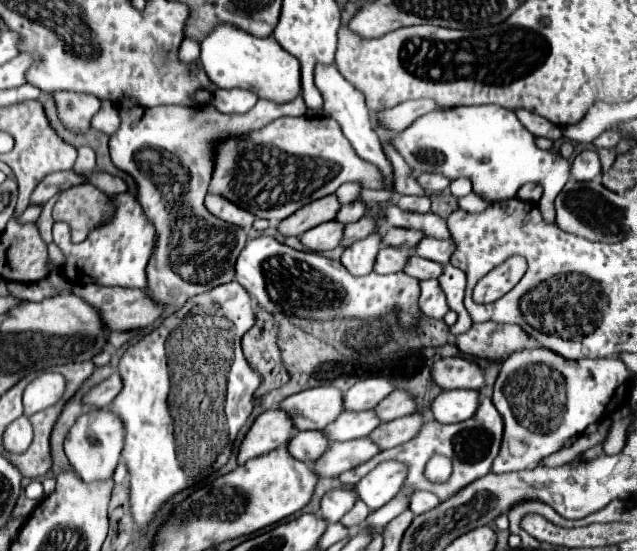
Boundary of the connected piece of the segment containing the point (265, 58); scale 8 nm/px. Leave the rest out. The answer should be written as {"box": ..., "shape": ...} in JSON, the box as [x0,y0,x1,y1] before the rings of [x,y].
{"box":[200,23,300,103],"shape":[[[220,23],[202,41],[200,61],[210,81],[220,89],[252,89],[260,97],[278,103],[290,101],[300,93],[300,63],[294,55],[282,49],[274,37],[260,39],[238,29],[236,25]]]}

